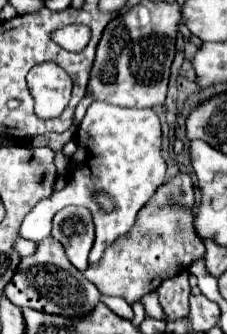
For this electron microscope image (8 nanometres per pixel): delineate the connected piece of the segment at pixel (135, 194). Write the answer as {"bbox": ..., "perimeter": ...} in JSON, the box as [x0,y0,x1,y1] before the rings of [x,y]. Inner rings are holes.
{"bbox":[20,102,166,264],"perimeter":[[[94,102],[78,132],[74,136],[78,150],[70,158],[68,182],[62,190],[52,194],[48,200],[36,204],[20,226],[20,238],[40,242],[48,236],[52,228],[52,216],[70,204],[80,204],[92,212],[96,226],[96,240],[88,256],[88,264],[98,264],[106,246],[116,238],[124,236],[136,220],[138,210],[154,196],[156,188],[164,182],[166,162],[162,158],[162,126],[154,110],[134,110],[120,108],[108,102]],[[96,192],[104,192],[112,198],[114,208],[106,212],[94,198]]]}

